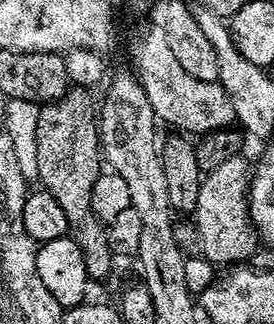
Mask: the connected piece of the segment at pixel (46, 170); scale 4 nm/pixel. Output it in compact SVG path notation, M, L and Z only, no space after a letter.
M69 88L57 101L44 103L38 112L38 128L35 129L36 159L38 161L38 179L40 185L55 201L67 216L69 225L68 237L79 244L83 252L83 264L87 264L87 276L90 280L105 278L113 270L115 255L109 248L109 232L104 223L98 221L91 208L91 188L95 188L95 180L103 172L103 159L97 136L98 115L95 113L95 102L88 89Z

